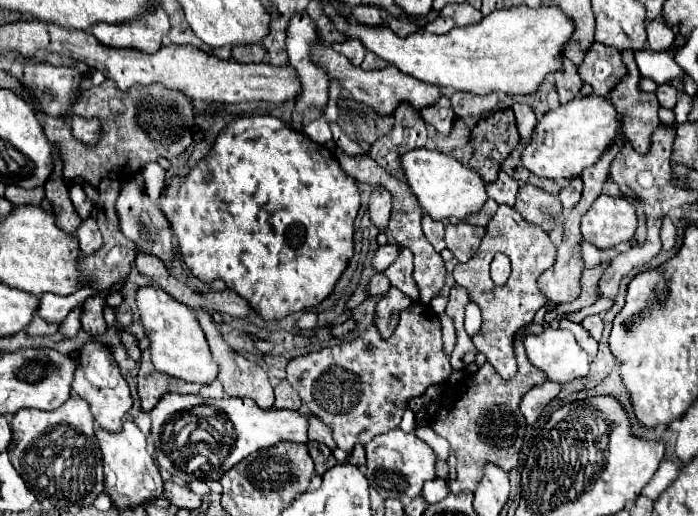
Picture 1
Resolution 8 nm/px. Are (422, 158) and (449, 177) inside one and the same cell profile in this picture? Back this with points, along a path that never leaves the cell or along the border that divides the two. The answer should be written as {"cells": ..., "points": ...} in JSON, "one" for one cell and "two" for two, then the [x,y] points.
{"cells":"one","points":[[436,162]]}

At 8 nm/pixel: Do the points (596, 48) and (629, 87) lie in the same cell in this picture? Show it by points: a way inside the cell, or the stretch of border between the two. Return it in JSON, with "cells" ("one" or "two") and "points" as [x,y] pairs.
{"cells":"two","points":[[607,97],[626,75],[626,67],[623,63],[621,52]]}

